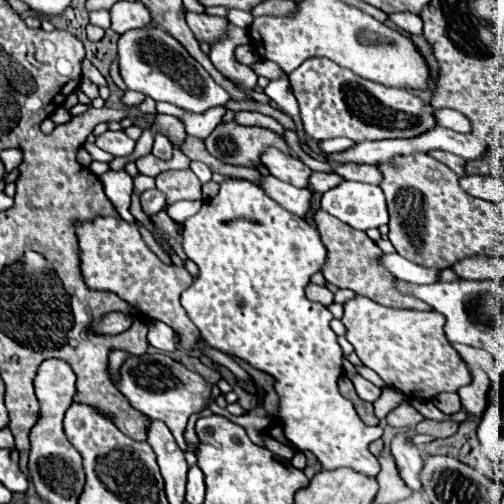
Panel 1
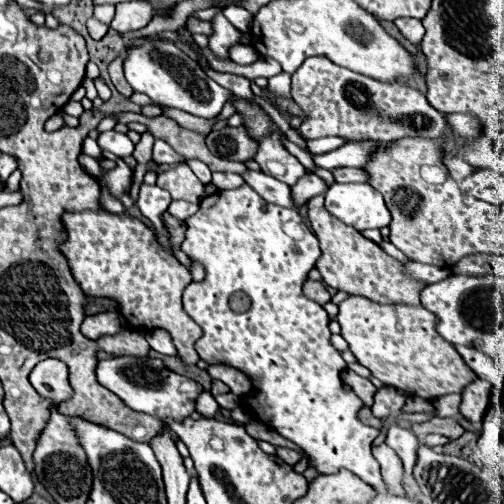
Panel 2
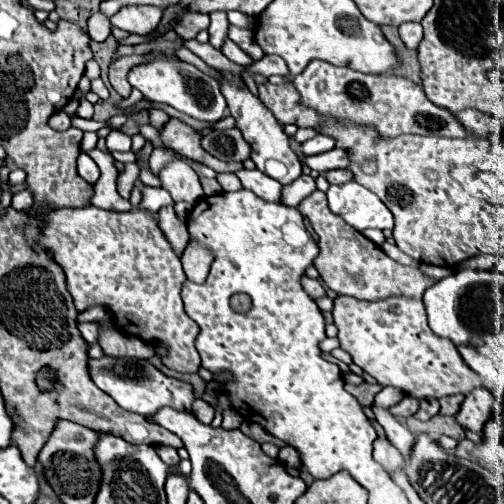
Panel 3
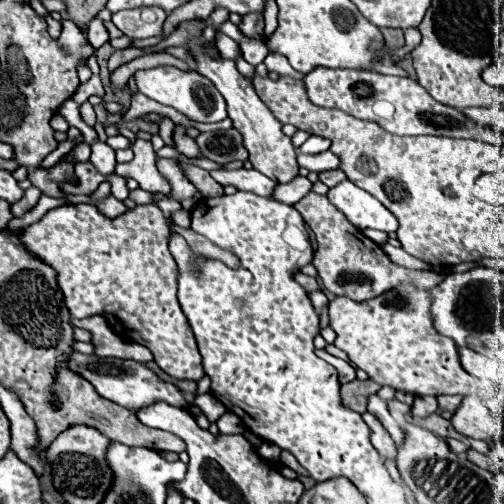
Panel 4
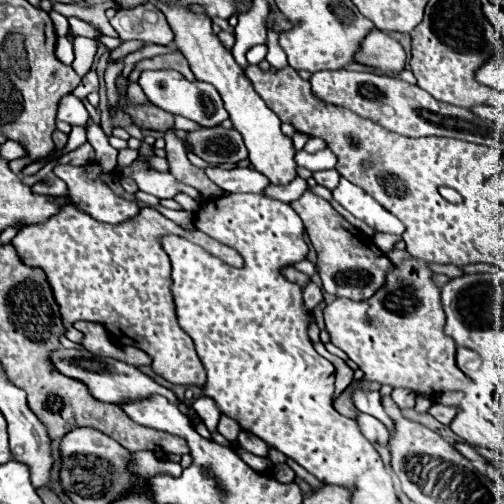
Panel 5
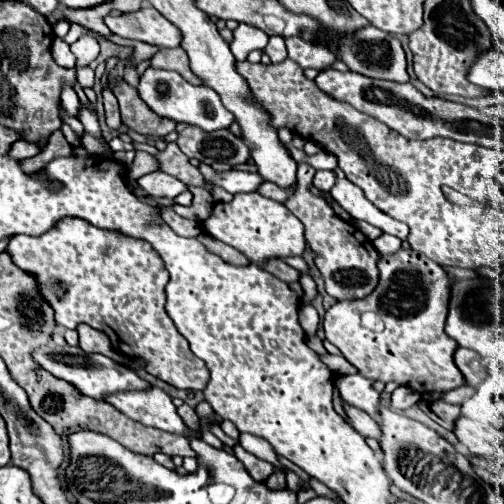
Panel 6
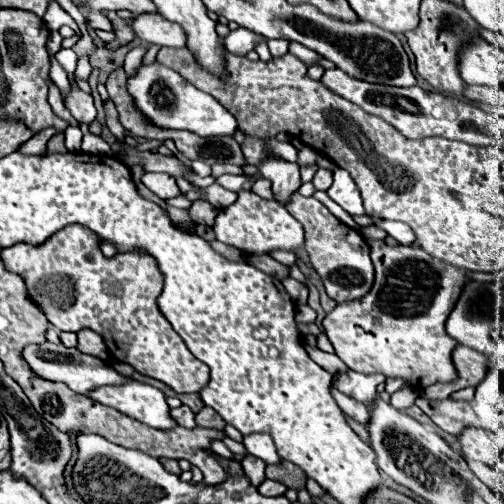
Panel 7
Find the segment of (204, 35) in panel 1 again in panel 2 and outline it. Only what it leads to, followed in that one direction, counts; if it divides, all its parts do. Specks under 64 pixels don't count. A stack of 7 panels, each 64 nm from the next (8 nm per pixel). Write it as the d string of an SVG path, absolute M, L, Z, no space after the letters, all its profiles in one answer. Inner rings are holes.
M188 18L188 22L186 22L186 26L190 28L190 32L200 32L200 34L210 34L212 32L212 24L210 22L202 22L202 20L196 20L196 18Z

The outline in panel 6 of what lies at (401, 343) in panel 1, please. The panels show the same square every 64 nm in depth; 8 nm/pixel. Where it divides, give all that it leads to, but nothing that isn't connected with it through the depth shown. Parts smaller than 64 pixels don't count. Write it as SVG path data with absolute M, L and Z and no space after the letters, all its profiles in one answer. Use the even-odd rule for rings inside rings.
M400 248L394 254L380 254L380 282L376 290L362 300L336 302L324 316L326 338L342 356L362 374L380 382L398 382L418 394L432 390L454 390L464 386L464 378L454 364L458 344L444 332L452 276L434 260L412 248ZM366 314L374 314L370 324ZM380 316L380 324L378 324Z

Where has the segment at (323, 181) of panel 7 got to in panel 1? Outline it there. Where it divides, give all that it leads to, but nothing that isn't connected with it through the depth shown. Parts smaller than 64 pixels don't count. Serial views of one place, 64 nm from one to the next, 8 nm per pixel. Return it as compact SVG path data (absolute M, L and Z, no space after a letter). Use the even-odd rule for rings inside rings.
M344 164L336 166L334 172L342 176L342 180L352 180L352 182L370 182L378 184L380 182L380 172L376 166L358 166L358 164Z

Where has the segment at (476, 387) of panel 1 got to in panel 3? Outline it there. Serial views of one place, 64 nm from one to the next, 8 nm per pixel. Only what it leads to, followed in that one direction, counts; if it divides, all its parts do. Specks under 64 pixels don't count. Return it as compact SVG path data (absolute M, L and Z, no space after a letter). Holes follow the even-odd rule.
M476 388L472 394L466 394L460 412L456 414L456 422L470 432L484 432L486 422L492 418L492 394L484 388Z

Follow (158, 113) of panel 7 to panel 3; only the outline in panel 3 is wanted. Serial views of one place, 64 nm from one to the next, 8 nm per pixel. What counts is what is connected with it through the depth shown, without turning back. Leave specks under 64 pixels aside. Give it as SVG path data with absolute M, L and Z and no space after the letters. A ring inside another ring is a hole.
M154 60L142 66L132 68L130 76L128 76L130 84L134 88L138 88L148 100L152 102L160 102L160 104L168 104L196 120L202 122L218 122L224 118L224 110L226 110L226 100L220 92L220 86L214 78L210 78L208 74L200 72L198 68L194 68L192 64L180 62L180 60Z

